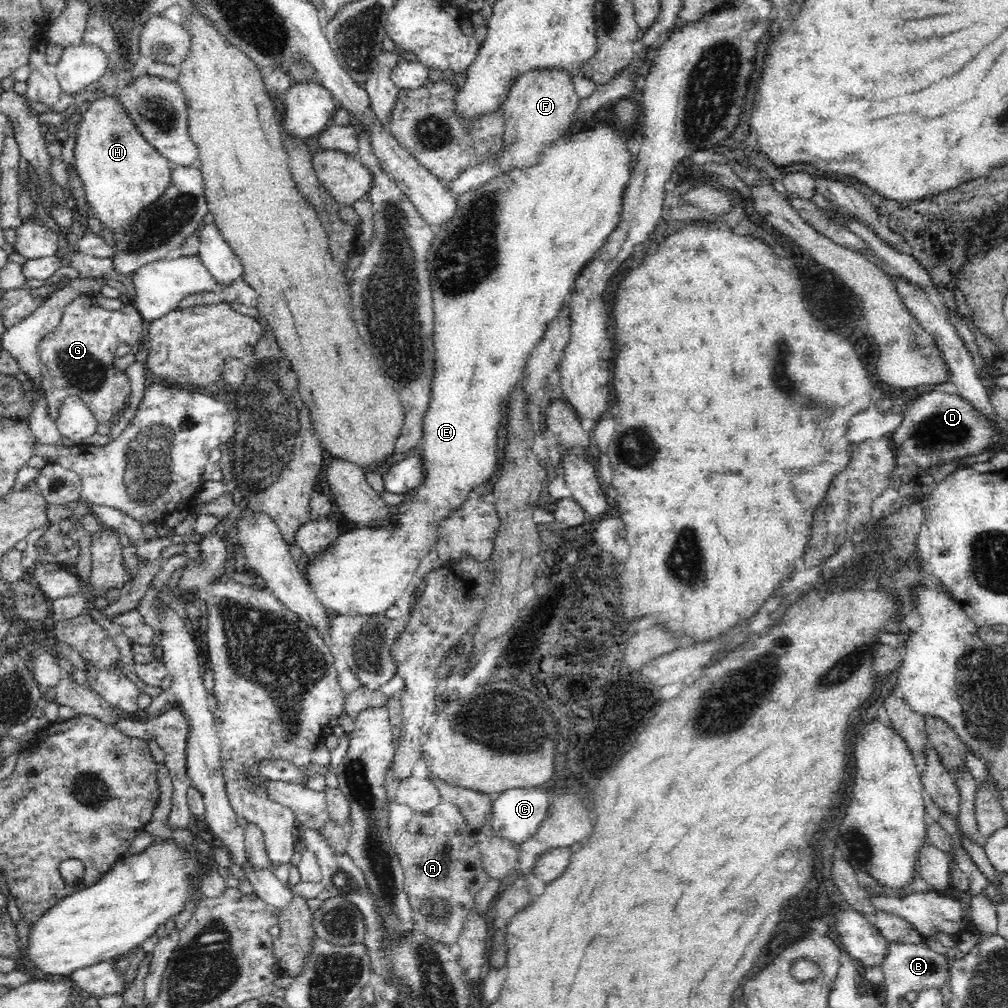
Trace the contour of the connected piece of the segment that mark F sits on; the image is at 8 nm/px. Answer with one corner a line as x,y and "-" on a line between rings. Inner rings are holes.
536,67
514,79
504,102
506,128
502,138
496,172
534,164
542,150
555,138
570,133
575,108
581,99
576,92
575,76
562,67

